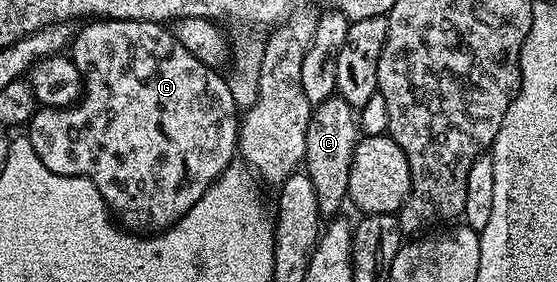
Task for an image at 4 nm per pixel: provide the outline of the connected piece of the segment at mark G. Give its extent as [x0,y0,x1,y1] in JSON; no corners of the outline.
[26,18,238,232]

